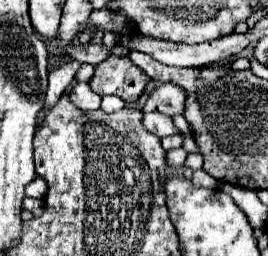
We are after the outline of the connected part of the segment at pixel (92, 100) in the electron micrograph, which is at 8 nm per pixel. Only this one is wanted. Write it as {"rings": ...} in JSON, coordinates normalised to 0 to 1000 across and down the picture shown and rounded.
{"rings":[[[284,324],[284,332],[261,348],[261,387],[269,387],[269,402],[276,402],[291,426],[306,426],[306,434],[373,426],[373,395],[381,395],[381,379],[373,379],[366,363],[351,363],[328,324]]]}

